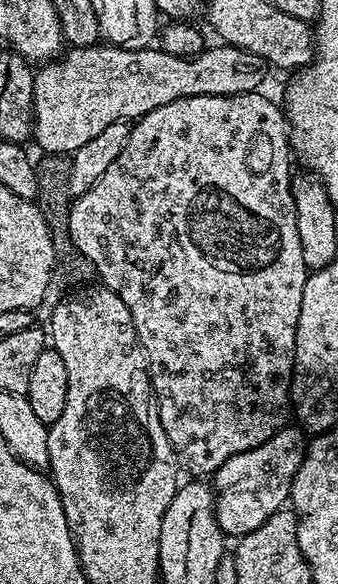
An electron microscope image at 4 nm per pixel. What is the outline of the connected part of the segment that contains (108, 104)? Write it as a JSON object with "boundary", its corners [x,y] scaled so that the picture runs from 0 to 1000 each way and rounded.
{"boundary":[[[322,74],[198,82],[178,101],[133,106],[104,123],[98,240],[112,240],[127,264],[204,265],[249,252],[260,238],[284,238],[284,231],[296,231],[308,217],[405,204],[462,183],[485,183],[485,176],[580,163],[698,163],[754,158],[772,147],[763,144],[787,132],[793,106],[769,94],[701,84],[695,77],[645,74],[636,79],[636,84],[601,82],[577,98],[515,98],[506,91],[488,91],[476,80],[358,84]]]}

